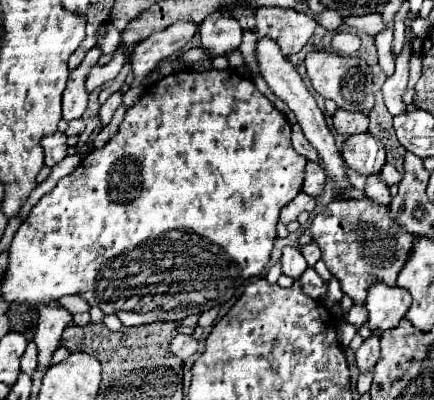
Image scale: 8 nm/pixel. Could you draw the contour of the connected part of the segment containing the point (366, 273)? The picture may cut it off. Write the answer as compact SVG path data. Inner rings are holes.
M333 200L329 202L309 224L309 228L299 236L299 250L307 244L315 242L321 250L321 258L325 262L325 266L329 268L329 272L333 274L333 278L339 280L343 294L347 294L353 304L365 306L367 300L367 290L369 286L373 286L375 282L383 282L387 286L395 286L397 282L397 274L401 272L401 268L405 266L405 262L409 260L409 254L413 250L413 234L409 234L407 230L403 230L391 216L389 206L373 202L373 200Z

